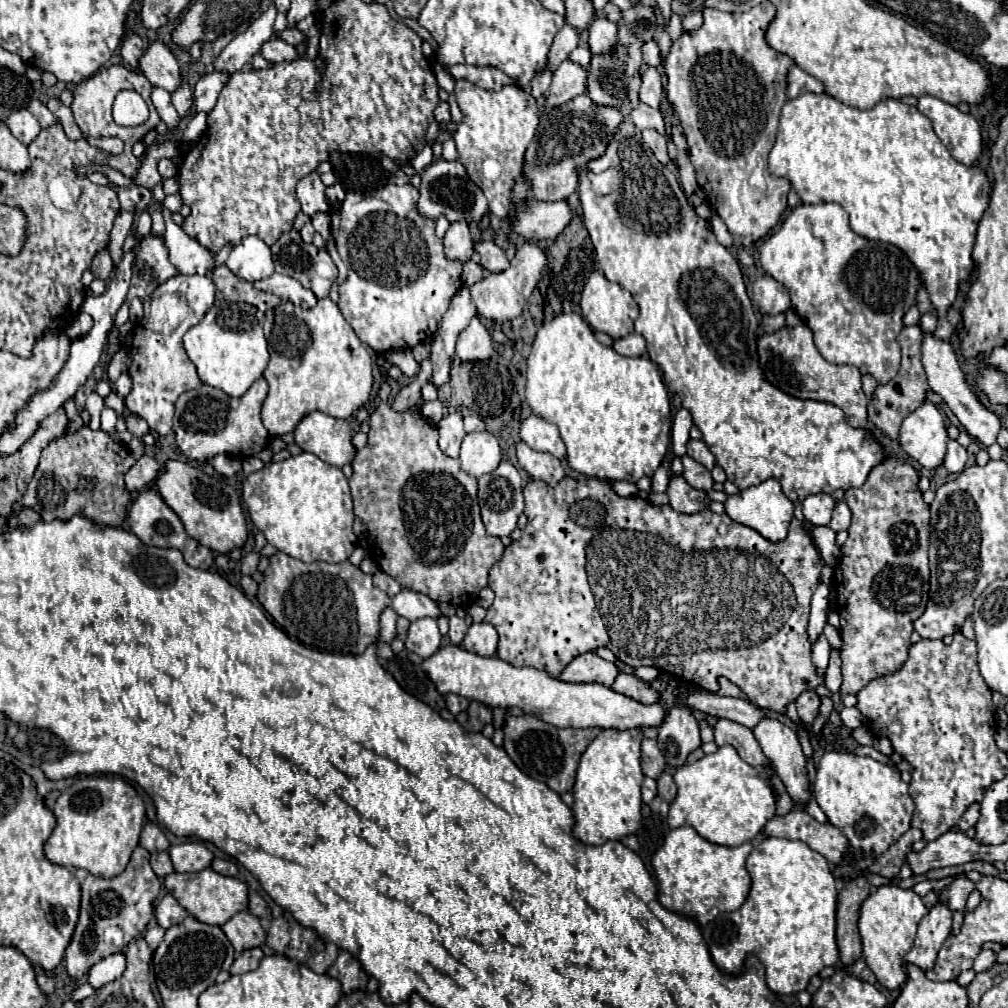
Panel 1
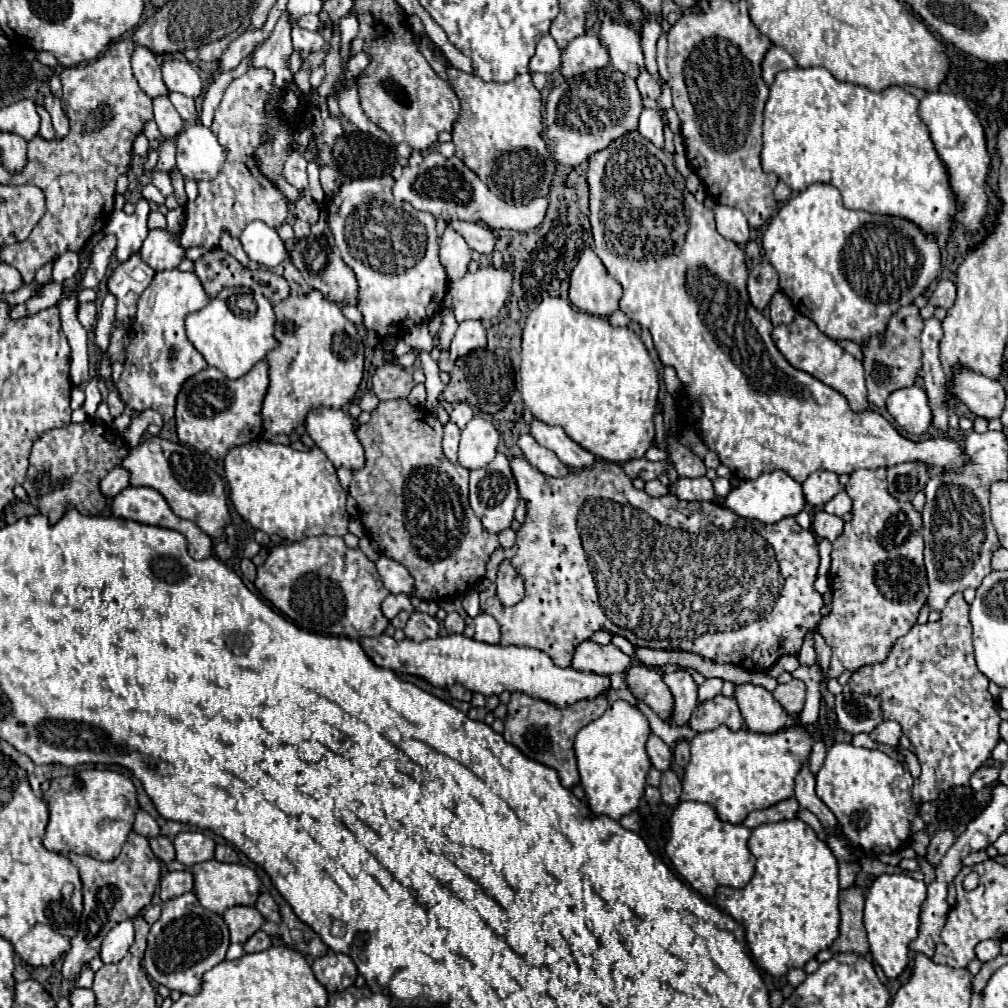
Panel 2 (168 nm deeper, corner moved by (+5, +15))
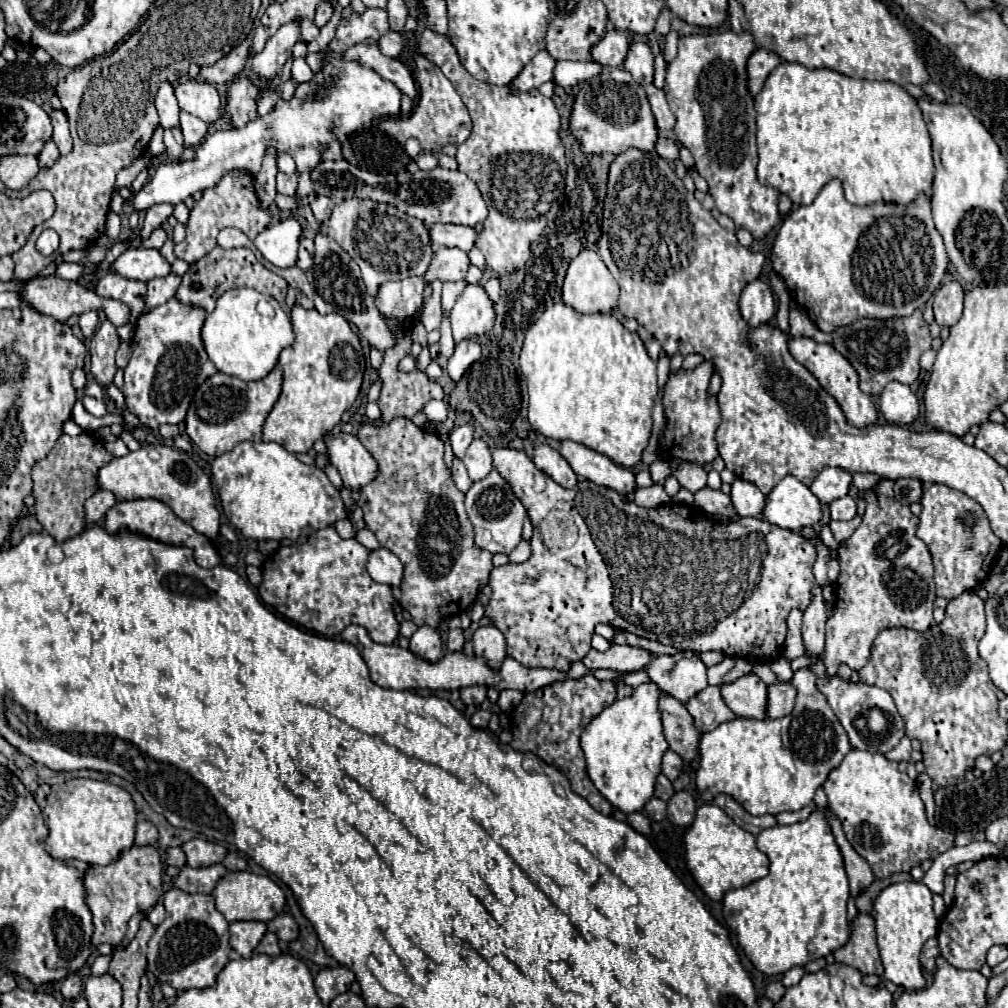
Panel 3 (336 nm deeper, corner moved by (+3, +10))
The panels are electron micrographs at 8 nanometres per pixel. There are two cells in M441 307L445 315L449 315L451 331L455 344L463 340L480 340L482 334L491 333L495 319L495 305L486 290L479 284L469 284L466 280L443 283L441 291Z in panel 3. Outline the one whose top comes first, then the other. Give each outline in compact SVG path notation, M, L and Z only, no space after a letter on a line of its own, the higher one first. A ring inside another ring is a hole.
M466 280L449 281L443 283L441 291L442 294L441 307L445 315L449 315L450 310L452 310L452 307L454 306L454 303L456 302L456 300L458 300L460 295L466 289L466 285L468 284L469 283L466 282Z
M468 284L466 289L454 303L452 310L449 313L451 321L451 331L455 344L463 340L480 340L482 334L491 333L495 319L495 305L489 298L486 290L479 284Z

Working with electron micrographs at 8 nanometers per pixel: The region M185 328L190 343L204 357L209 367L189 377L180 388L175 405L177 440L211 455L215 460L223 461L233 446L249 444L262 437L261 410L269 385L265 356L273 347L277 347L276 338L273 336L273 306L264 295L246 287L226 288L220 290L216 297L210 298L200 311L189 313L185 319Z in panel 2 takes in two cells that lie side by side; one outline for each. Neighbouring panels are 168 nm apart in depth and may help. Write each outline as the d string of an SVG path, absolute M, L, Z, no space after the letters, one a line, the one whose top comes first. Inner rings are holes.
M246 287L220 290L200 311L187 315L185 328L190 343L204 357L206 363L231 380L246 375L256 363L265 360L268 351L277 347L273 336L275 314L272 303L264 295Z
M265 360L259 361L240 379L228 379L214 367L206 367L182 384L175 405L177 440L197 451L223 461L233 446L252 443L262 437L261 410L269 376Z

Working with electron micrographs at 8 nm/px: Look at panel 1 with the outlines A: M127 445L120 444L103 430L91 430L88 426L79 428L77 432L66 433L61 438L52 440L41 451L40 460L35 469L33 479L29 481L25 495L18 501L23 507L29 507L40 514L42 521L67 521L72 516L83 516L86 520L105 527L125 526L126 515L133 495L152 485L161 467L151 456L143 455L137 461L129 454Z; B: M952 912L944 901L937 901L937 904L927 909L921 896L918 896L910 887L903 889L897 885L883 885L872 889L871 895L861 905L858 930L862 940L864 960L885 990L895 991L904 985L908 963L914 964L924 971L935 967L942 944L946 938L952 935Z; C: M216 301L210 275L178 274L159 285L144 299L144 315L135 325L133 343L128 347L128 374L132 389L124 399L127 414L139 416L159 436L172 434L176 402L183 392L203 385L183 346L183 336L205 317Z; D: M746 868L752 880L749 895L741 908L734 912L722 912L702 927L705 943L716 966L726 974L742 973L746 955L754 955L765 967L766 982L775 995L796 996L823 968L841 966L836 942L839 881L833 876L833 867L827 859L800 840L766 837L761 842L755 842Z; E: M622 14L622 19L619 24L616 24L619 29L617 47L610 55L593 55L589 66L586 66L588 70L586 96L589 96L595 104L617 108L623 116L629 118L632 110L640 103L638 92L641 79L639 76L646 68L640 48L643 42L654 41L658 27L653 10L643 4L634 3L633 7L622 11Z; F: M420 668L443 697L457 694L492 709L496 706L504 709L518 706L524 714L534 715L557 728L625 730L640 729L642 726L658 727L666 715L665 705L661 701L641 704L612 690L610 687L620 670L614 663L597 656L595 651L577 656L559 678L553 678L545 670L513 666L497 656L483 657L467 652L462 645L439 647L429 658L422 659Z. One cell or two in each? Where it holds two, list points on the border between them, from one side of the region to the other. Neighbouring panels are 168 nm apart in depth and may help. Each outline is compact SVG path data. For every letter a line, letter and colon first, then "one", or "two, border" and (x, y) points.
A: two, border (136, 461), (123, 477), (124, 486), (133, 494)
B: two, border (929, 909), (918, 922), (914, 942), (903, 957), (906, 964)
C: one
D: one
E: one
F: two, border (557, 678), (570, 682), (597, 681), (609, 687)

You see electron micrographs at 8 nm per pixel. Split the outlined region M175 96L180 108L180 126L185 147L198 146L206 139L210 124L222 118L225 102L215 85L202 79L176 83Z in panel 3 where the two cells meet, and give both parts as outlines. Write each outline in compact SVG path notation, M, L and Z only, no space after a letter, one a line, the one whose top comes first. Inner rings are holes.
M198 78L176 83L174 87L180 111L197 116L209 125L222 118L225 102L215 85Z
M181 111L179 118L179 129L181 129L183 135L185 147L198 146L203 139L206 139L206 135L209 133L209 124L207 122L203 122L203 120L200 120L197 116L183 111Z

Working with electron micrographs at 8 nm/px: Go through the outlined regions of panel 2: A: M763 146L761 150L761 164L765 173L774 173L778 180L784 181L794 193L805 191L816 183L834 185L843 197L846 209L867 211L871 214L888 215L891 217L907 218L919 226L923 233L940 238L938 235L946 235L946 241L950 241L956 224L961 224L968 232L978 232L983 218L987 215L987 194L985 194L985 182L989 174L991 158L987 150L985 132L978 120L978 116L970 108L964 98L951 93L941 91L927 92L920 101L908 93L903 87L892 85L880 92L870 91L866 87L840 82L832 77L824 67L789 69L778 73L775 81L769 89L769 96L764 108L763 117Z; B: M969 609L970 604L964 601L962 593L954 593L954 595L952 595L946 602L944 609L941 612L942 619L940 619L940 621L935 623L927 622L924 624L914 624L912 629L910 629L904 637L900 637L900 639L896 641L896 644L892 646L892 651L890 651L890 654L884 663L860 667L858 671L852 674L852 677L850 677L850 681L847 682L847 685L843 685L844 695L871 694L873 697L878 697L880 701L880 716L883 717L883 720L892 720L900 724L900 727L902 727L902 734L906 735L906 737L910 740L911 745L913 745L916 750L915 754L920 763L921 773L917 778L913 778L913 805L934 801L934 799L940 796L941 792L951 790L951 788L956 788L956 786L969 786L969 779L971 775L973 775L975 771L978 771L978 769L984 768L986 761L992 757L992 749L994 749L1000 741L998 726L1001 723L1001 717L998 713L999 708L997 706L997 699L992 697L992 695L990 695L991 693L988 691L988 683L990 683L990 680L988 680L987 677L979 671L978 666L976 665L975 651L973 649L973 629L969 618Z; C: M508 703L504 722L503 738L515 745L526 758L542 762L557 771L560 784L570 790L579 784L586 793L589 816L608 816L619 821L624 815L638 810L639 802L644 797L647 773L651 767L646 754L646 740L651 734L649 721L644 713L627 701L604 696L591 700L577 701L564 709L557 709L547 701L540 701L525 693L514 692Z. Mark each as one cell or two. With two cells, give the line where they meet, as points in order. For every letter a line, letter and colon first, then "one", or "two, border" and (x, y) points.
A: two, border (919, 101), (917, 112), (927, 126), (955, 194), (957, 209), (952, 219), (956, 223)
B: one
C: two, border (610, 699), (605, 710), (586, 724), (573, 740), (579, 783)

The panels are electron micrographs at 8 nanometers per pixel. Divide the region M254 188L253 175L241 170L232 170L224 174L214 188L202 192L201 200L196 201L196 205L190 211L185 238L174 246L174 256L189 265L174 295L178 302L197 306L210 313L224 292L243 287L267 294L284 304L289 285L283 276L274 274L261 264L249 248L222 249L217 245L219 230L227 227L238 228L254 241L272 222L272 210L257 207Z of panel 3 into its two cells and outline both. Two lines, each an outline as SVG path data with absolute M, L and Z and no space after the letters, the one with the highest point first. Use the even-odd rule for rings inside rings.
M232 170L230 173L224 174L214 188L203 191L201 200L196 201L196 205L190 211L185 227L185 238L174 246L174 256L184 260L188 265L194 264L216 247L219 230L227 227L238 228L254 241L256 236L273 220L273 217L270 218L272 210L257 207L254 188L253 175L241 170Z
M216 245L206 256L189 265L187 272L181 277L180 286L176 289L174 298L177 298L178 302L197 306L210 313L213 312L218 298L224 292L243 287L267 294L267 296L271 296L284 304L287 288L289 288L288 282L283 276L274 274L264 264L261 264L254 254L252 250L246 247L222 249L221 246Z

